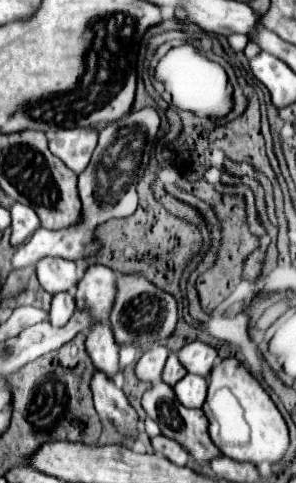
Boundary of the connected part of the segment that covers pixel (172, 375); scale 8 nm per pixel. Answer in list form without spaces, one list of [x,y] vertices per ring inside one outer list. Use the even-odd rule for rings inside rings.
[[[171,354],[171,356],[167,358],[165,368],[163,368],[163,382],[165,382],[165,384],[169,384],[169,386],[175,386],[175,382],[179,382],[185,374],[187,374],[187,370],[179,364],[177,356],[175,356],[175,354]]]

